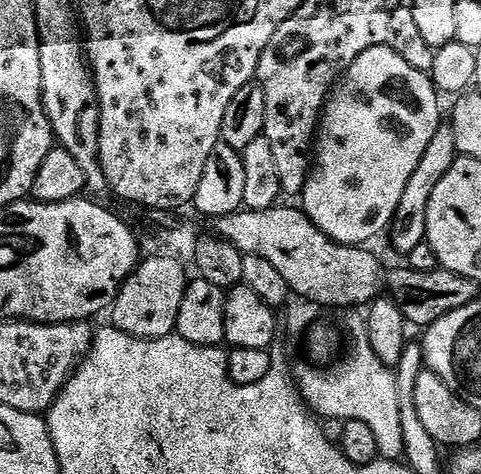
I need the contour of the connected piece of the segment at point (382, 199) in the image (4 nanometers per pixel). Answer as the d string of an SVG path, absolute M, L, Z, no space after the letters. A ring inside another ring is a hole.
M377 46L368 48L368 52L364 52L364 56L356 56L356 64L352 64L352 68L346 70L335 85L330 97L326 99L326 108L322 111L322 121L316 135L316 161L313 163L310 179L306 182L300 195L301 209L312 219L317 230L324 232L333 242L343 246L362 246L370 244L370 241L382 229L383 233L393 223L394 213L398 211L398 205L404 196L404 188L408 188L408 180L412 180L412 172L416 172L416 168L424 156L424 151L427 150L428 144L432 144L432 136L436 136L439 126L443 125L444 114L442 118L442 110L438 107L438 97L440 94L431 75L408 64L408 60L404 60L404 56L392 52L392 48Z

